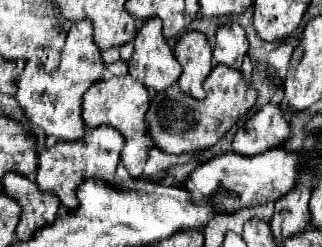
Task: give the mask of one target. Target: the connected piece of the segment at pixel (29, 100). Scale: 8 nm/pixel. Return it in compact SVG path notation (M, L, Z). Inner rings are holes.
M84 19L76 21L68 31L58 71L46 73L40 61L26 61L26 67L18 79L16 99L22 105L26 117L46 131L46 135L54 135L58 141L76 141L76 137L84 137L86 133L86 125L82 121L82 95L90 85L102 79L104 61L92 39L92 23Z

